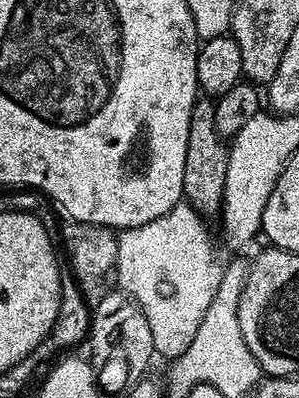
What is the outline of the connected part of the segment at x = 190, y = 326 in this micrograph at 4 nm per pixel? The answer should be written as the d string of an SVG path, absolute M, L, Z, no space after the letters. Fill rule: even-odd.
M189 204L173 206L167 214L118 234L118 281L121 293L133 298L152 332L155 355L179 358L192 344L216 288L220 288L223 259L214 255L203 215Z

